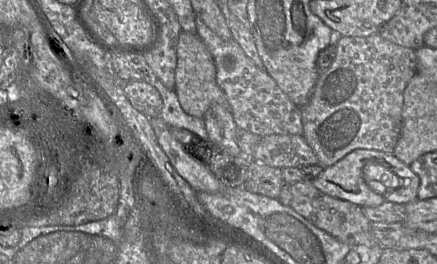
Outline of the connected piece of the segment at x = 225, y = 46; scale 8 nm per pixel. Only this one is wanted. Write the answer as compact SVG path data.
M195 17L197 35L209 50L216 67L216 82L223 90L230 106L236 126L254 133L260 137L274 134L303 135L301 108L295 105L290 98L279 88L275 80L264 68L257 67L249 59L236 41L225 41L216 35L200 17Z

